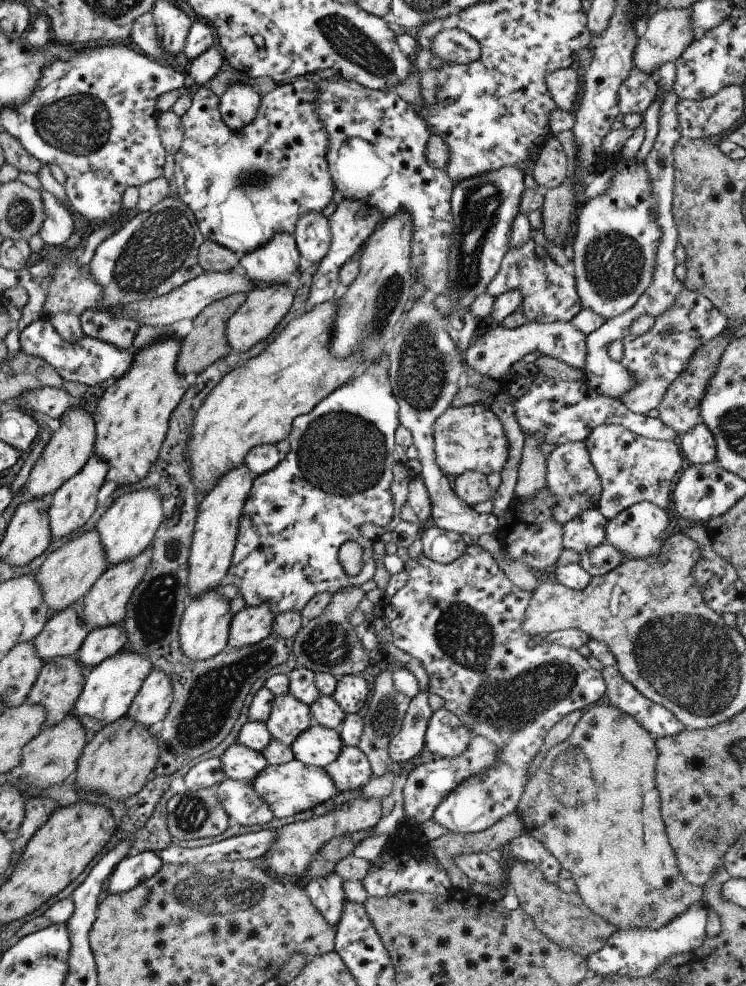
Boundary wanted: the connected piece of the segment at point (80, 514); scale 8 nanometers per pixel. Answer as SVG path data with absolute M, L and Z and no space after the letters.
M91 454L87 458L87 462L83 464L83 468L55 490L52 496L49 497L49 508L47 509L51 537L65 538L89 520L89 516L95 510L96 495L105 480L105 474L107 474L107 464L99 456Z

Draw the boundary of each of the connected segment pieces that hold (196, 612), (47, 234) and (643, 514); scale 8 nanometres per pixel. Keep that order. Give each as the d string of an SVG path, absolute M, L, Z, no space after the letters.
M211 590L203 596L190 598L189 604L184 608L181 615L181 622L177 627L177 638L179 640L179 649L185 658L189 660L205 660L215 656L226 647L229 623L231 622L232 613L229 612L229 602L218 591Z
M41 186L37 189L43 202L43 222L37 230L37 235L46 244L46 248L66 246L67 233L71 229L70 212L63 204L59 204L57 197Z
M641 501L632 504L629 508L622 510L615 518L607 520L605 524L605 540L613 548L619 550L625 560L635 558L649 558L659 554L661 544L665 540L665 530L669 526L669 516L667 512L652 502Z

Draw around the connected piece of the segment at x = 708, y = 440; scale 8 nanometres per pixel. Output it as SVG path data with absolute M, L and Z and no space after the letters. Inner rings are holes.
M700 421L685 434L677 436L678 447L690 464L709 464L715 461L715 441Z

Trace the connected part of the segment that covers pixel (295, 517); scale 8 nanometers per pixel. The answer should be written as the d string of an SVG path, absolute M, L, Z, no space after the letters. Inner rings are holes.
M388 354L381 356L379 360L369 363L369 366L353 379L351 384L345 384L338 389L335 389L331 394L328 394L323 400L320 400L307 414L299 415L291 422L289 434L286 436L289 442L289 451L285 457L280 460L271 470L256 476L252 479L249 494L245 499L245 504L241 508L241 516L239 516L238 527L236 530L236 544L231 556L230 565L222 580L222 585L230 584L241 594L244 600L244 606L259 606L259 604L266 603L273 615L293 611L300 612L300 610L307 604L307 601L315 594L322 592L329 592L335 594L337 590L343 588L351 588L351 586L361 586L364 582L373 578L373 571L375 570L375 562L372 555L371 544L373 541L367 541L361 534L359 534L359 526L364 522L373 523L378 527L384 527L393 516L393 500L391 500L391 486L392 480L392 466L396 463L393 461L391 454L393 454L394 432L398 424L398 404L391 390L391 384L388 380L388 369L381 366L381 361L387 360ZM347 541L355 541L363 550L361 556L361 570L353 576L347 576L343 572L343 568L337 562L337 550L339 546Z

